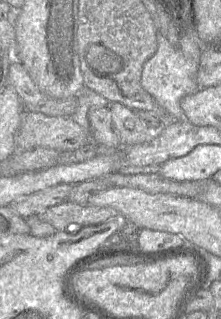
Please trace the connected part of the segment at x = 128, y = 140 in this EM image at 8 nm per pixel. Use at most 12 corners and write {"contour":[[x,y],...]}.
{"contour":[[120,102],[109,104],[122,146],[151,141],[157,133]]}

